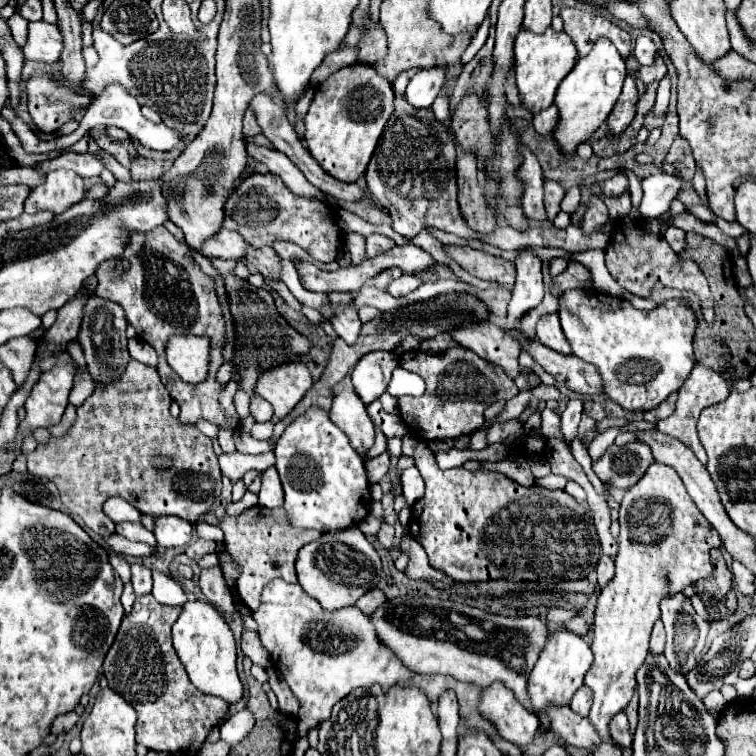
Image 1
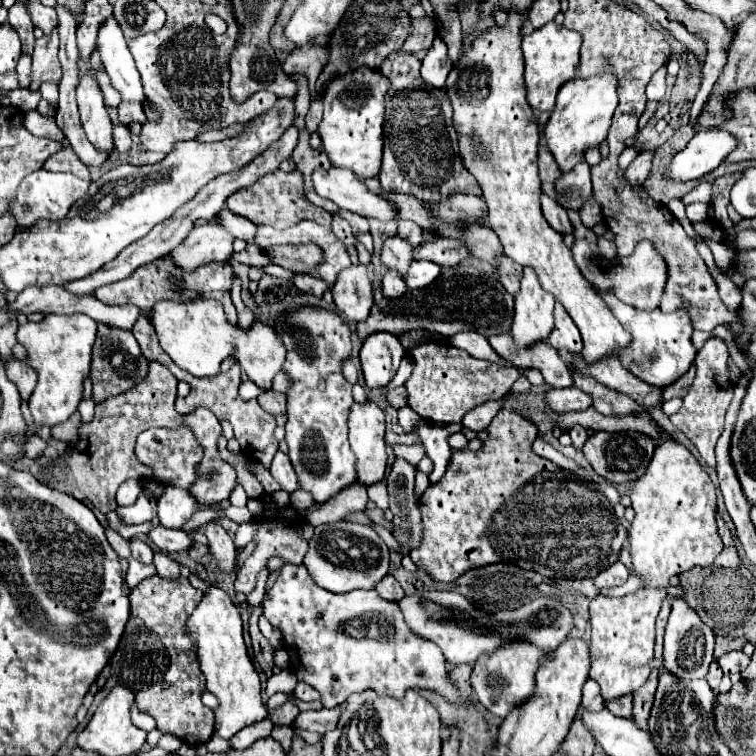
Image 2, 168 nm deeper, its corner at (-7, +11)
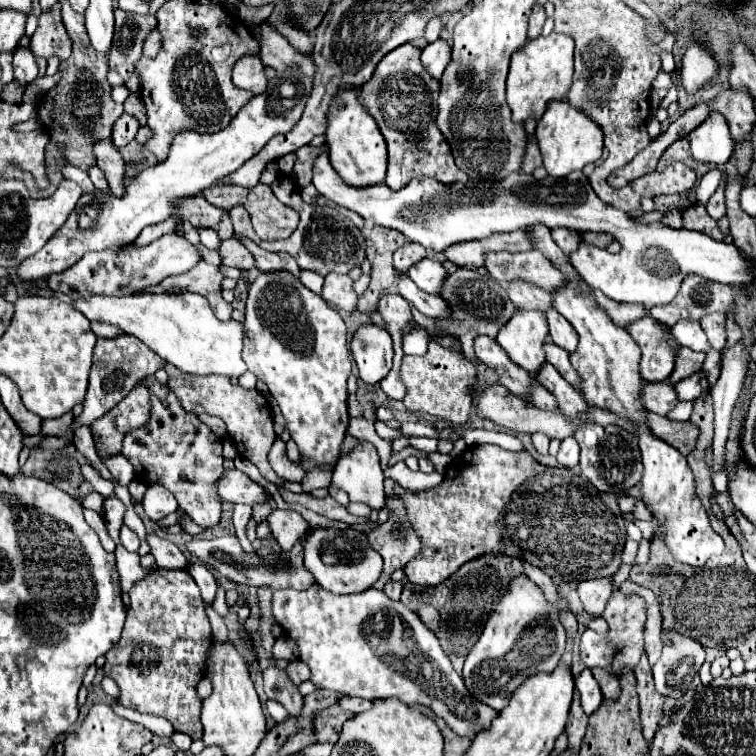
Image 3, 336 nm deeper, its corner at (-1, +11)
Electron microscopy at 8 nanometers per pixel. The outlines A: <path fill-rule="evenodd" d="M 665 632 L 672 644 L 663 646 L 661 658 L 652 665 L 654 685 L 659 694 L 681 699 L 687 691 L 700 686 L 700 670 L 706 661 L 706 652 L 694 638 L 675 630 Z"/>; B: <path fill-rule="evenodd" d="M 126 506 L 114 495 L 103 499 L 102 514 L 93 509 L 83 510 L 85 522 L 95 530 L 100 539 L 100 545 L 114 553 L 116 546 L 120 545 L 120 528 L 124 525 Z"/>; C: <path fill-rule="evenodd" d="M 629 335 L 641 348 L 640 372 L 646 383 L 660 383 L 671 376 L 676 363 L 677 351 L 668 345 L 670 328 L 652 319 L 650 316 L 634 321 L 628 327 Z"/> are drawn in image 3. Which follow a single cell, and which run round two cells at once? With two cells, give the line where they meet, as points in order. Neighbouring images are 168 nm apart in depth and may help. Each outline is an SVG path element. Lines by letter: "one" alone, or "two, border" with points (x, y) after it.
A: one
B: two, border (102, 514), (108, 536), (116, 545)
C: one

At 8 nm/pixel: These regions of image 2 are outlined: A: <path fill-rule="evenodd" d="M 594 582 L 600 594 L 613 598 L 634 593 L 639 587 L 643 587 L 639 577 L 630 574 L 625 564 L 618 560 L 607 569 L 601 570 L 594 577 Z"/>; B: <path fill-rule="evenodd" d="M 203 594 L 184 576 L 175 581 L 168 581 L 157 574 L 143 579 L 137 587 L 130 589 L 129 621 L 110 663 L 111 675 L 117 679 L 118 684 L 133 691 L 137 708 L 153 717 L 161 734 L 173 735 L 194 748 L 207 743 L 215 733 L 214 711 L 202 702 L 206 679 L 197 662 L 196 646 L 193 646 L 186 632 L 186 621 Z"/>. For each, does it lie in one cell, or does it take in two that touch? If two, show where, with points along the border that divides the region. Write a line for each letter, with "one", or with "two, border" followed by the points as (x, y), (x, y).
A: two, border (631, 574), (620, 585), (606, 586), (599, 589)
B: one

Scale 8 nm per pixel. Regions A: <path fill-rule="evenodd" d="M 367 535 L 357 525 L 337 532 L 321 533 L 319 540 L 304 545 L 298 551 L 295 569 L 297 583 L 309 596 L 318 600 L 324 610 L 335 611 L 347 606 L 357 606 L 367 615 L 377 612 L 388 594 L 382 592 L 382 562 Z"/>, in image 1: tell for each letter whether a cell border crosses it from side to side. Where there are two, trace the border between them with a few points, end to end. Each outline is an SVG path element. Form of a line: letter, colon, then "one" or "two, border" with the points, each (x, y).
A: two, border (379, 587), (377, 586), (366, 591), (355, 602), (356, 604)

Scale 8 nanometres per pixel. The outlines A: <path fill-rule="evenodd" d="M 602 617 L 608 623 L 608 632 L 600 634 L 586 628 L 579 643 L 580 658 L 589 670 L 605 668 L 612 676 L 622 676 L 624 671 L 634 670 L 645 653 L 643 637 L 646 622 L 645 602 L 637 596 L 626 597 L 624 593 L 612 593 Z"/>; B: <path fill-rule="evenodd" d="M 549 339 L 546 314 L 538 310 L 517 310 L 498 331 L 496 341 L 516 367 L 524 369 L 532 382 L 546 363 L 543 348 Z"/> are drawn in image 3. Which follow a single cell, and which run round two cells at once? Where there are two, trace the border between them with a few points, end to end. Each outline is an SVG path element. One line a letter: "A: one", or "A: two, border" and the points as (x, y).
A: one
B: one

